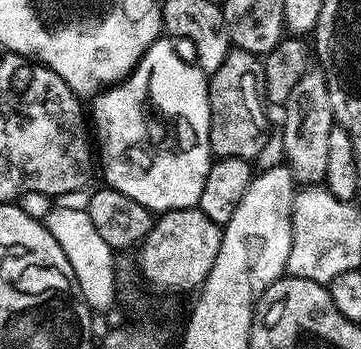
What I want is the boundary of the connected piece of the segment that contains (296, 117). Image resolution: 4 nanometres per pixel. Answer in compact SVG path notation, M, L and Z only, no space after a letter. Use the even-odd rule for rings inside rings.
M312 66L296 82L290 99L284 105L286 121L282 124L282 152L295 181L302 186L318 186L328 170L328 134L336 127L332 102L328 102L328 82L321 67Z

